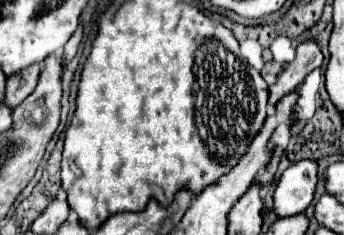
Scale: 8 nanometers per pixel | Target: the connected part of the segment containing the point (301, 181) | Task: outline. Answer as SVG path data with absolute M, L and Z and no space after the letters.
M303 159L291 165L275 189L275 213L289 217L303 213L313 201L317 187L317 161Z

